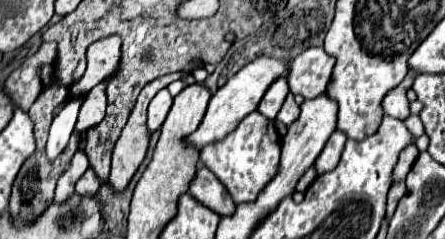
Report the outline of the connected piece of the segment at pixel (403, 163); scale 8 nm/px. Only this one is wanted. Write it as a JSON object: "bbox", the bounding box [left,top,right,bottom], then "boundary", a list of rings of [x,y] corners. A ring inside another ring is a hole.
{"bbox":[393,143,419,181],"boundary":[[[415,143],[409,145],[409,147],[405,147],[405,149],[401,151],[399,161],[397,161],[397,165],[395,165],[395,171],[393,171],[393,181],[399,181],[399,179],[405,179],[405,177],[407,177],[407,173],[409,173],[409,169],[411,169],[411,165],[415,163],[417,155],[419,155],[419,151],[417,151]]]}

